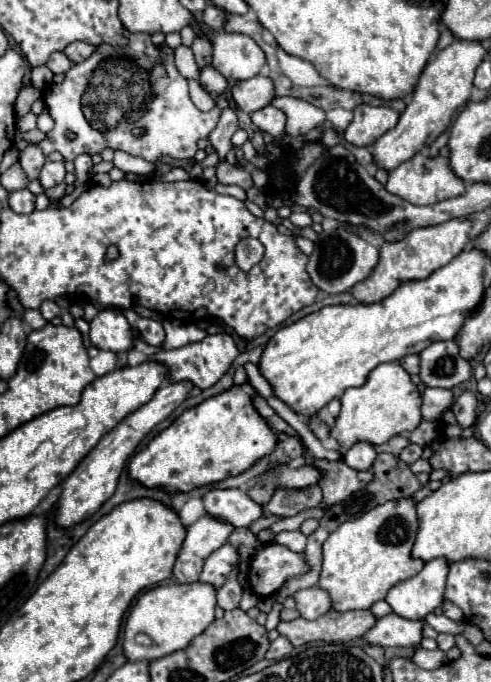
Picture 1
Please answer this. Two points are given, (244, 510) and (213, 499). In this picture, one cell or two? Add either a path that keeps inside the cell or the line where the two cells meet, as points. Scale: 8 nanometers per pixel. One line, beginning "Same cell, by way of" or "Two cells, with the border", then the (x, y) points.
Same cell, by way of (244, 513), (214, 509)

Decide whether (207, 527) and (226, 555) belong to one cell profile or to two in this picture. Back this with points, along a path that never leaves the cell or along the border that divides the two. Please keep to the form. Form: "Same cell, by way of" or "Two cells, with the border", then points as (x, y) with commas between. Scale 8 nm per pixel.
Two cells, with the border (199, 581), (204, 568), (205, 558), (228, 543)

